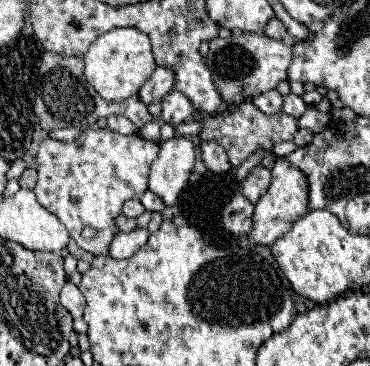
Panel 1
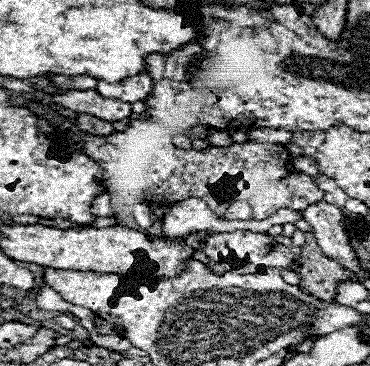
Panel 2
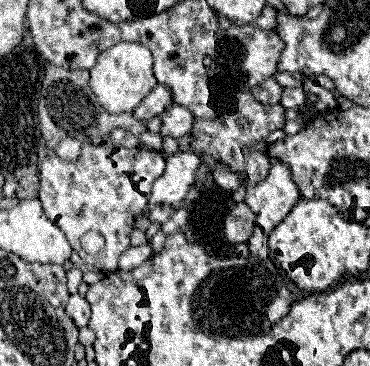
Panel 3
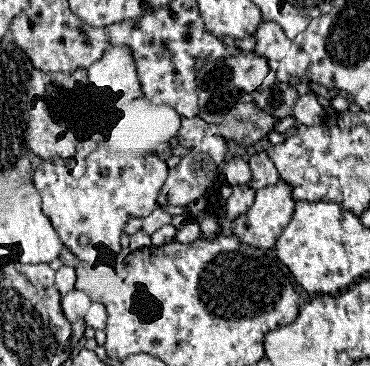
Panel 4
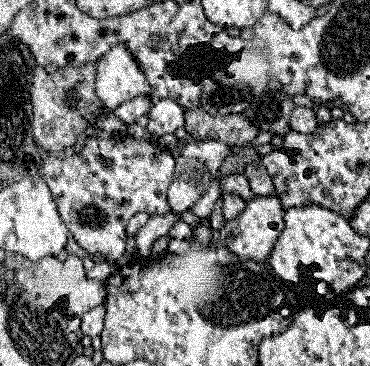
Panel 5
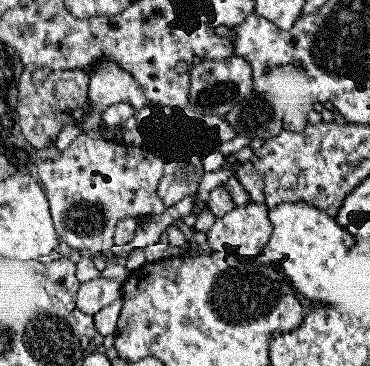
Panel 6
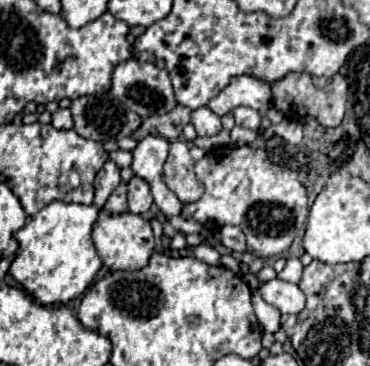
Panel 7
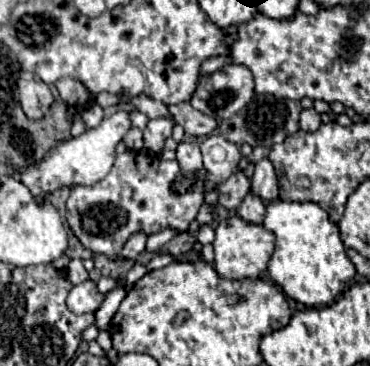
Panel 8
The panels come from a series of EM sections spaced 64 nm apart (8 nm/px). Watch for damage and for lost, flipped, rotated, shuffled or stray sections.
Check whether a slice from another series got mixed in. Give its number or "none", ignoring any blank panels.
2

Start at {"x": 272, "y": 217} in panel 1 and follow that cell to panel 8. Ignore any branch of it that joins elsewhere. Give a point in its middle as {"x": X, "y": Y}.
{"x": 242, "y": 251}

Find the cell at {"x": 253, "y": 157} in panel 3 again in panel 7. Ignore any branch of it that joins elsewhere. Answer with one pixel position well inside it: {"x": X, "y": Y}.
{"x": 108, "y": 178}

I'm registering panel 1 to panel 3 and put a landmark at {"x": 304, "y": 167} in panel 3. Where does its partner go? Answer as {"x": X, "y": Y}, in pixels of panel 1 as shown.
{"x": 308, "y": 178}

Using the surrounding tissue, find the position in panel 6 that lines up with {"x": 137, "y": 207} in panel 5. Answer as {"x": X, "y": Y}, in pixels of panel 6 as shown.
{"x": 127, "y": 207}

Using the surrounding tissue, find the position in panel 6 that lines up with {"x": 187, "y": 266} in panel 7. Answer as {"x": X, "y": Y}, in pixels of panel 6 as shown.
{"x": 192, "y": 266}

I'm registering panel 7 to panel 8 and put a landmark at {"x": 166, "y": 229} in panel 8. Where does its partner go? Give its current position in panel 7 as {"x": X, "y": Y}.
{"x": 203, "y": 229}

